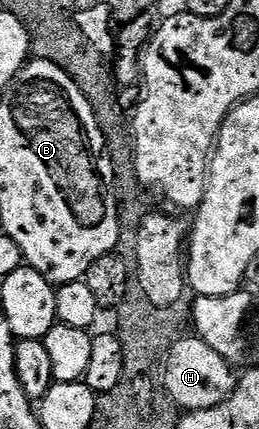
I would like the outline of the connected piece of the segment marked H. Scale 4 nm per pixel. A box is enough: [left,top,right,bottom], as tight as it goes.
[163,334,236,412]

